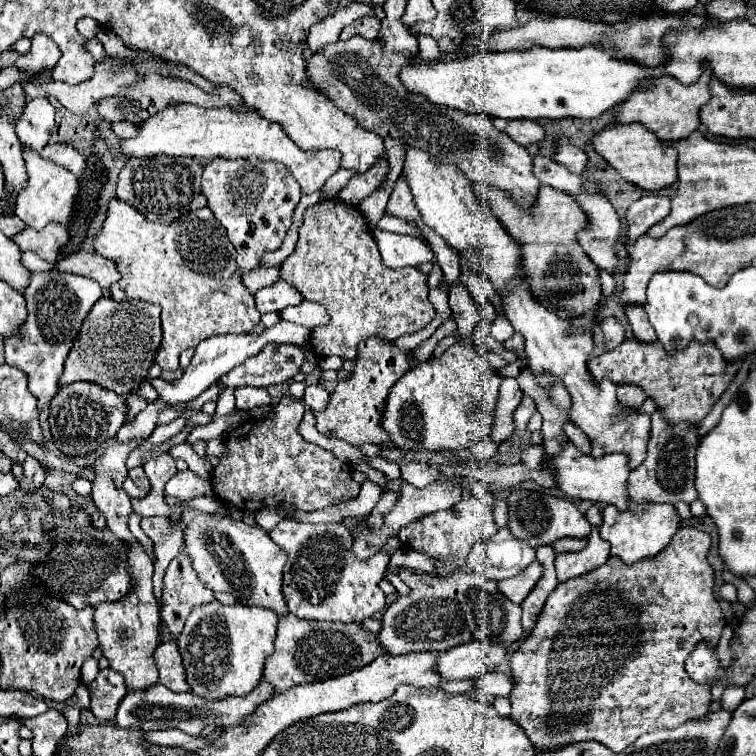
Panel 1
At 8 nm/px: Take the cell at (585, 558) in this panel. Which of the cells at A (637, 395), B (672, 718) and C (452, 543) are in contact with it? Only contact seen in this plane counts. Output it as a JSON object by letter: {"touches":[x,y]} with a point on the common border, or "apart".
{"A":"apart","B":{"touches":[586,572]},"C":"apart"}

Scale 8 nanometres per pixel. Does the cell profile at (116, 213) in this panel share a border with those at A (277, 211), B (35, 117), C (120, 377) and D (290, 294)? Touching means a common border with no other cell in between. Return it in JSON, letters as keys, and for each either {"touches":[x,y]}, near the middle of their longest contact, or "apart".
{"A":{"touches":[228,238]},"B":"apart","C":{"touches":[159,317]},"D":{"touches":[256,305]}}

